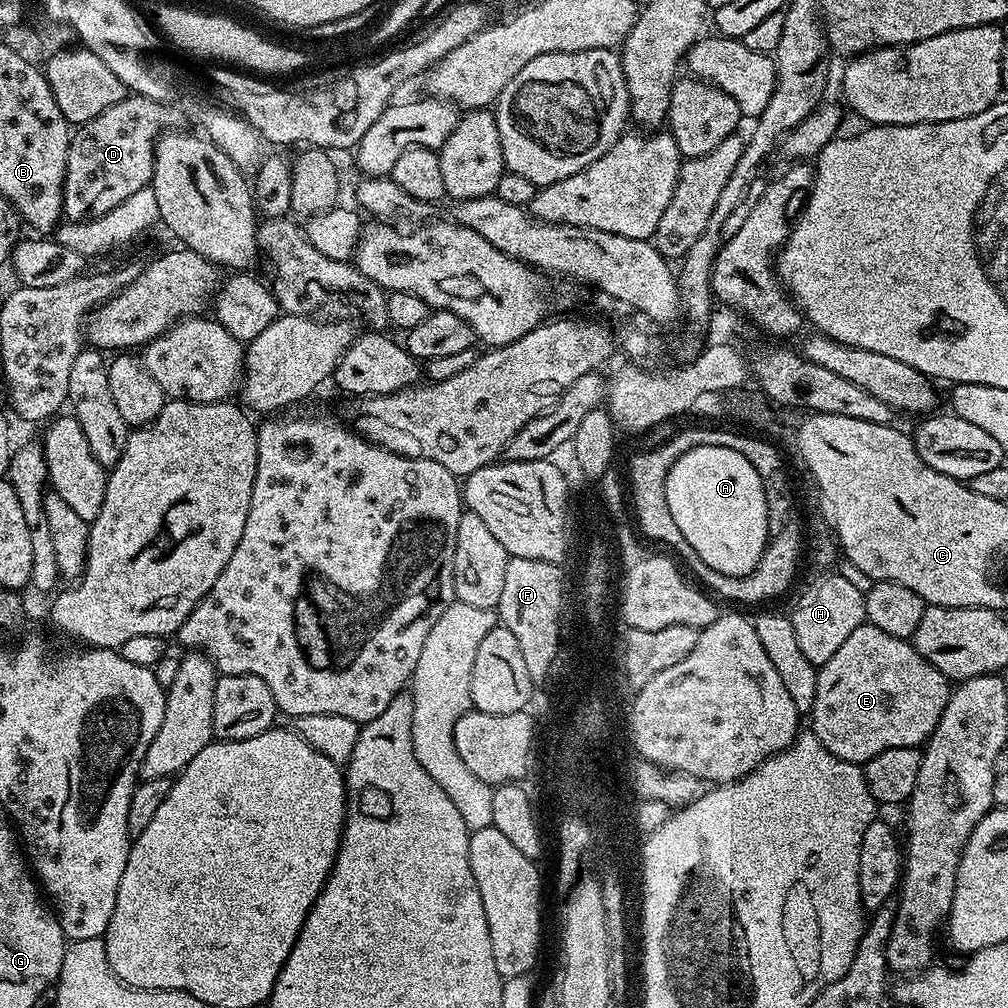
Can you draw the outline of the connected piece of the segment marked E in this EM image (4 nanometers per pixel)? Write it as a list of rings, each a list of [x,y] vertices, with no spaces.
[[[867,622],[860,624],[858,630],[854,630],[854,634],[850,634],[850,638],[846,638],[846,642],[842,642],[842,646],[838,646],[836,653],[830,657],[830,662],[819,665],[816,677],[818,678],[818,690],[814,690],[814,706],[810,713],[810,719],[812,719],[811,732],[820,739],[822,746],[826,746],[826,750],[830,750],[830,754],[834,754],[851,764],[861,766],[870,758],[893,748],[916,748],[923,745],[938,726],[940,715],[944,712],[944,707],[950,695],[948,677],[943,676],[926,658],[922,658],[922,654],[918,654],[918,650],[912,647],[908,640],[894,638],[890,634],[886,634],[886,630],[878,630],[878,626]]]

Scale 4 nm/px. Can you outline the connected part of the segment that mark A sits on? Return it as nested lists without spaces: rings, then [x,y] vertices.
[[[713,444],[691,448],[684,455],[684,460],[672,471],[669,500],[672,513],[680,528],[683,528],[686,542],[690,542],[694,550],[698,550],[698,558],[702,558],[706,566],[727,576],[749,576],[758,566],[770,539],[768,499],[764,493],[762,478],[758,478],[758,470],[754,470],[754,466],[750,466],[748,459],[738,454],[738,450]]]

